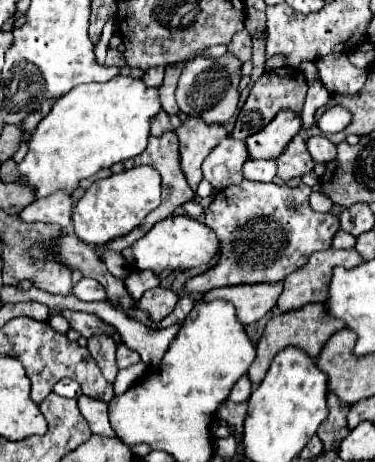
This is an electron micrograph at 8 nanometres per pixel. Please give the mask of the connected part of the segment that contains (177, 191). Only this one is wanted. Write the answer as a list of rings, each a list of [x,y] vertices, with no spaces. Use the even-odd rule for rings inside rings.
[[[164,134],[164,138],[154,138],[154,136],[150,136],[150,142],[148,142],[148,148],[144,150],[144,154],[138,154],[136,158],[130,158],[130,160],[124,162],[126,168],[132,168],[132,164],[150,164],[150,166],[154,166],[154,168],[160,172],[162,184],[164,184],[162,204],[160,204],[154,212],[150,212],[150,214],[146,216],[146,220],[144,220],[136,230],[132,230],[132,232],[126,234],[124,238],[116,238],[116,242],[110,242],[108,246],[102,246],[98,252],[104,252],[104,250],[108,250],[108,248],[112,248],[112,250],[116,250],[116,252],[122,252],[126,246],[130,246],[130,244],[134,244],[138,238],[142,238],[158,220],[164,220],[164,218],[172,216],[178,206],[182,206],[184,202],[188,202],[188,200],[192,200],[192,198],[196,196],[194,190],[188,186],[186,176],[184,176],[184,172],[182,172],[182,168],[180,168],[180,150],[178,150],[178,136],[176,136],[176,134]]]

